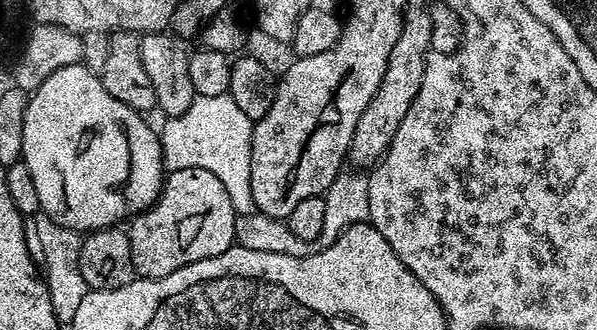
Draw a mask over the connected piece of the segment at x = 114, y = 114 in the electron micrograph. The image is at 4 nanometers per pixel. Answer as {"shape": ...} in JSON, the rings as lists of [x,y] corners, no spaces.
{"shape":[[[81,62],[60,68],[48,76],[43,84],[29,96],[26,104],[24,145],[22,146],[21,158],[21,162],[26,164],[28,173],[32,173],[32,182],[36,185],[36,194],[40,197],[41,214],[52,217],[52,221],[56,221],[73,231],[89,233],[121,224],[122,218],[125,220],[127,217],[133,217],[139,211],[145,211],[146,208],[156,203],[164,186],[162,143],[159,139],[159,132],[155,129],[153,131],[142,119],[145,118],[139,112],[133,111],[128,105],[124,105],[124,101],[116,101],[116,97],[112,97],[112,93],[108,93],[104,89],[101,78],[95,72],[89,71]]]}

